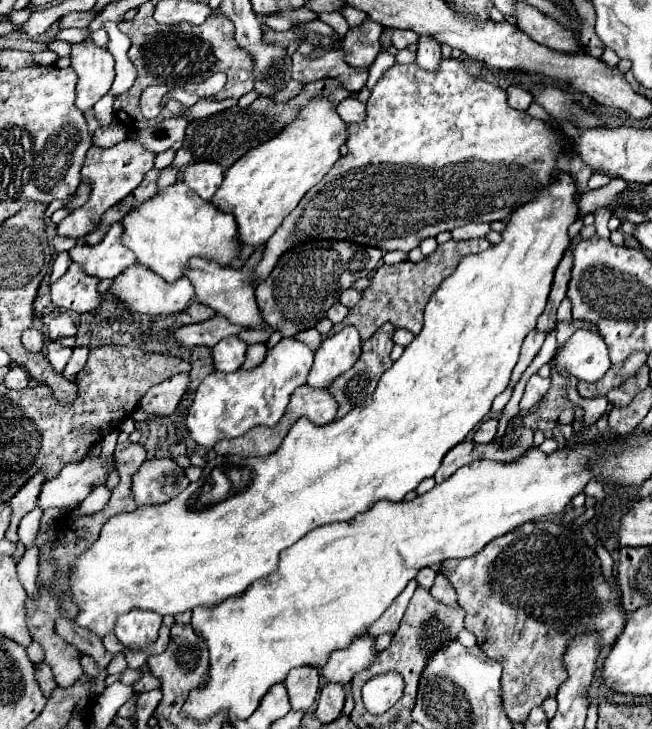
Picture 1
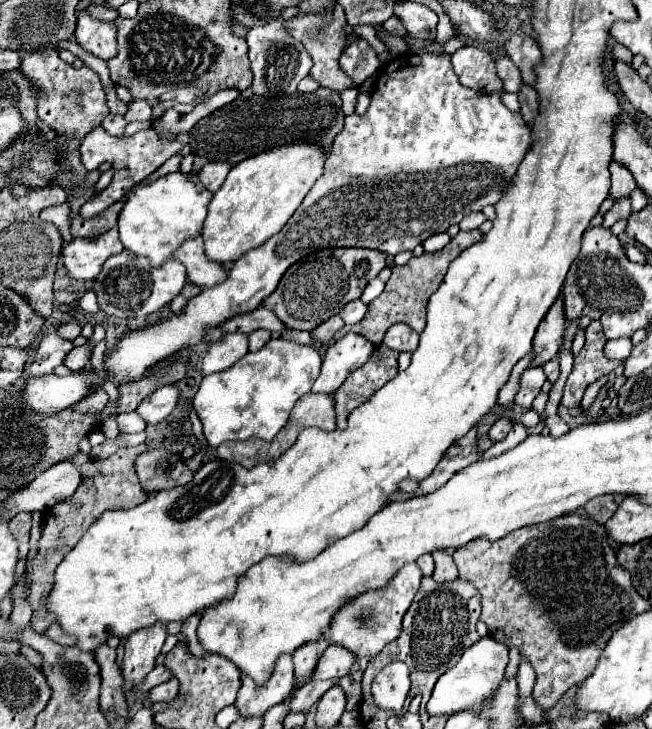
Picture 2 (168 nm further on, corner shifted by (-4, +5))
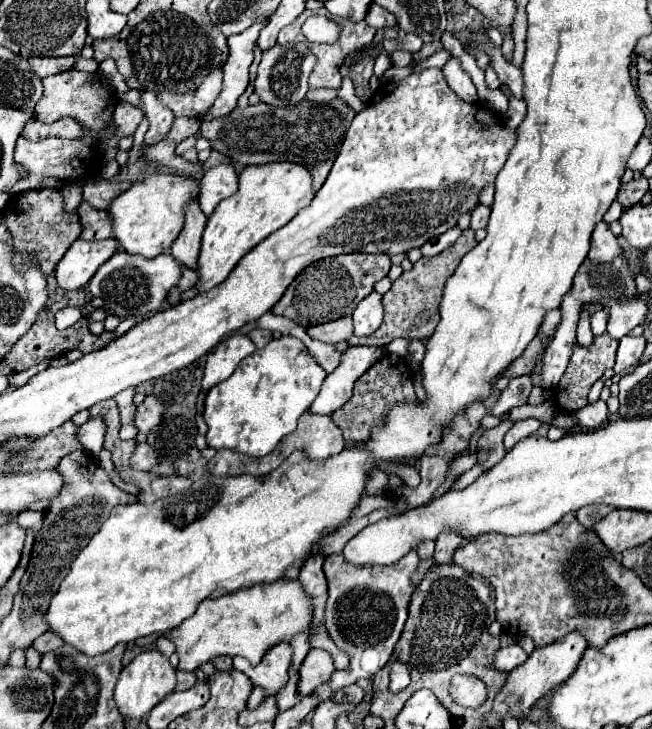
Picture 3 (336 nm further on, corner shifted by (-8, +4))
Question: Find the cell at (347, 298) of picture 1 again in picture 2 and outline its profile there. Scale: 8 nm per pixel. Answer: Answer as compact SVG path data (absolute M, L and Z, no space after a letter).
M374 278L372 282L368 282L368 286L364 288L364 292L362 292L362 296L360 296L360 300L364 302L364 304L368 304L368 302L372 302L380 292L384 290L384 282L380 280L380 278Z

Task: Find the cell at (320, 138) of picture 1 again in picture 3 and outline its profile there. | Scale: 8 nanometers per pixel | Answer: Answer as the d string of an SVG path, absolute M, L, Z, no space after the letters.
M268 163L268 167L244 167L244 171L240 173L238 191L232 197L220 201L220 205L208 219L208 225L206 225L204 237L202 237L200 257L198 257L198 281L194 287L200 293L204 293L204 291L210 291L212 287L220 285L250 249L254 249L260 241L264 241L276 229L284 227L300 209L308 207L312 197L314 197L312 195L312 175L308 175L308 171L304 171L304 167L296 167L296 163Z

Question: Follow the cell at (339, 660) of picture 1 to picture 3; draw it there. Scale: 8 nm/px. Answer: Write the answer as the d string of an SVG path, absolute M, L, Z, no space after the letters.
M310 649L298 671L298 695L310 695L318 685L328 681L334 671L336 669L330 653L326 653L324 649Z

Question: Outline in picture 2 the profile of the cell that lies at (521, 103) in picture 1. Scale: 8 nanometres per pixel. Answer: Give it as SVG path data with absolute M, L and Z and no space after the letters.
M500 58L496 62L496 74L504 82L506 92L514 92L514 94L520 92L522 76L520 76L520 70L514 66L514 62L510 58Z

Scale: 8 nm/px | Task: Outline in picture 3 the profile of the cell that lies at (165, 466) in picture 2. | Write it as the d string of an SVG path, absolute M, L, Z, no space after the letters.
M136 443L136 449L130 457L130 467L138 471L150 471L158 463L154 449L148 443Z

